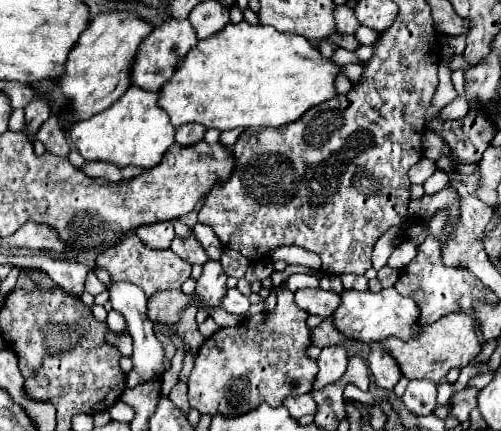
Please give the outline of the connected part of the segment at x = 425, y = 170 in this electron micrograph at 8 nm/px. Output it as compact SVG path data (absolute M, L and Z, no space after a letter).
M421 158L411 170L409 170L409 180L412 184L423 184L429 176L433 176L437 172L437 166L433 160Z

